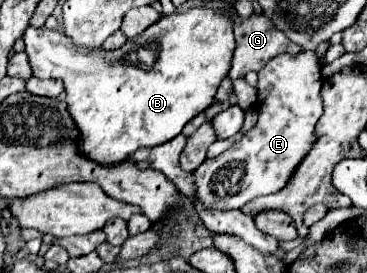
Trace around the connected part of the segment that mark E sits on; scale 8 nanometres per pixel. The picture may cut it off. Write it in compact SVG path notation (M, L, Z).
M301 52L301 54L281 54L273 58L261 72L259 72L259 120L257 124L247 132L243 140L239 140L233 148L225 150L223 154L215 158L207 158L195 172L197 182L197 202L201 202L207 210L235 210L247 204L249 200L265 194L279 192L281 186L287 184L293 170L301 162L301 158L309 152L313 144L313 132L319 116L323 114L323 102L321 102L321 64L317 60L315 52Z

